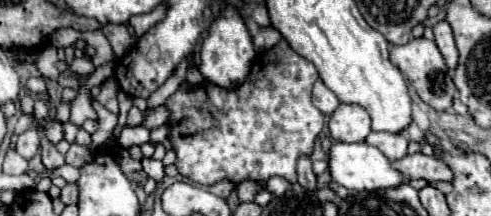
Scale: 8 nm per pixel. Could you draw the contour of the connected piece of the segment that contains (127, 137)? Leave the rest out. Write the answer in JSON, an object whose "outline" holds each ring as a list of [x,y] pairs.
{"outline":[[[125,127],[121,131],[121,135],[117,137],[117,143],[119,143],[119,147],[129,149],[131,145],[141,145],[147,139],[149,139],[149,129],[131,129],[131,127]]]}

